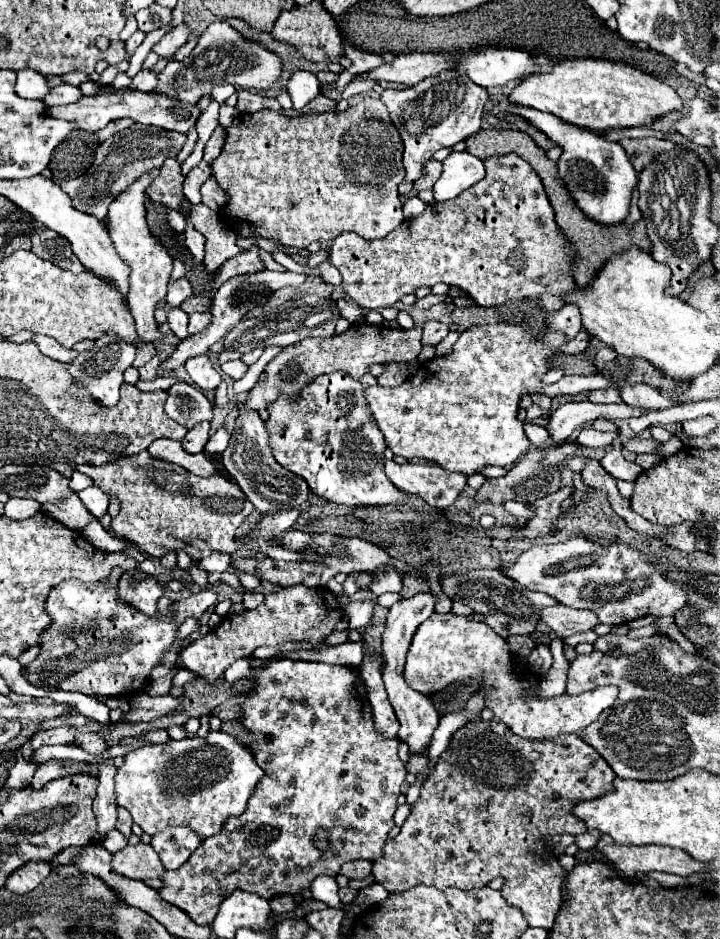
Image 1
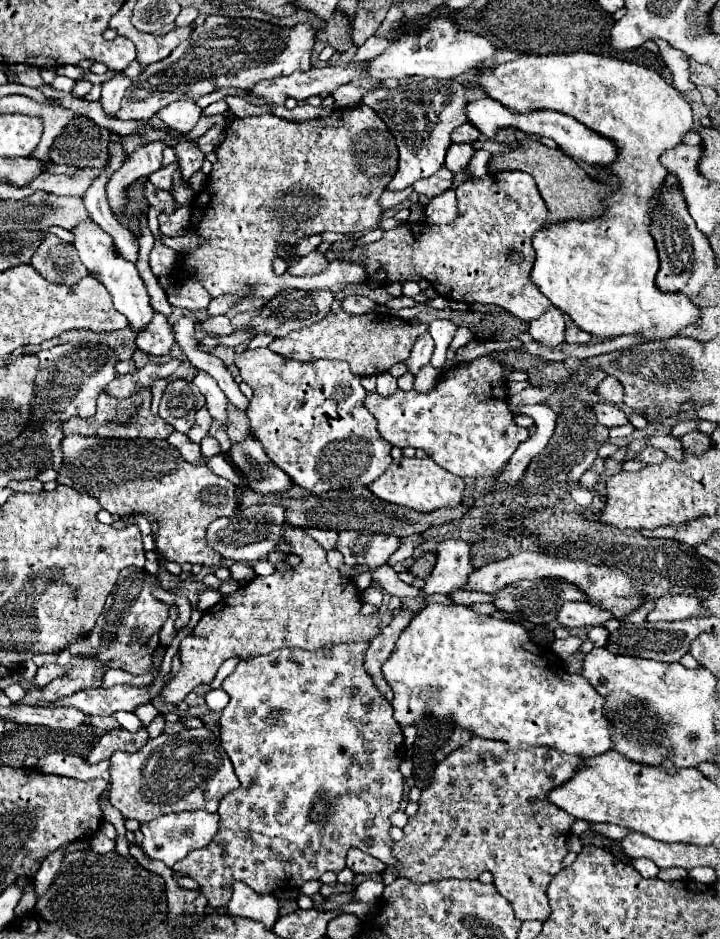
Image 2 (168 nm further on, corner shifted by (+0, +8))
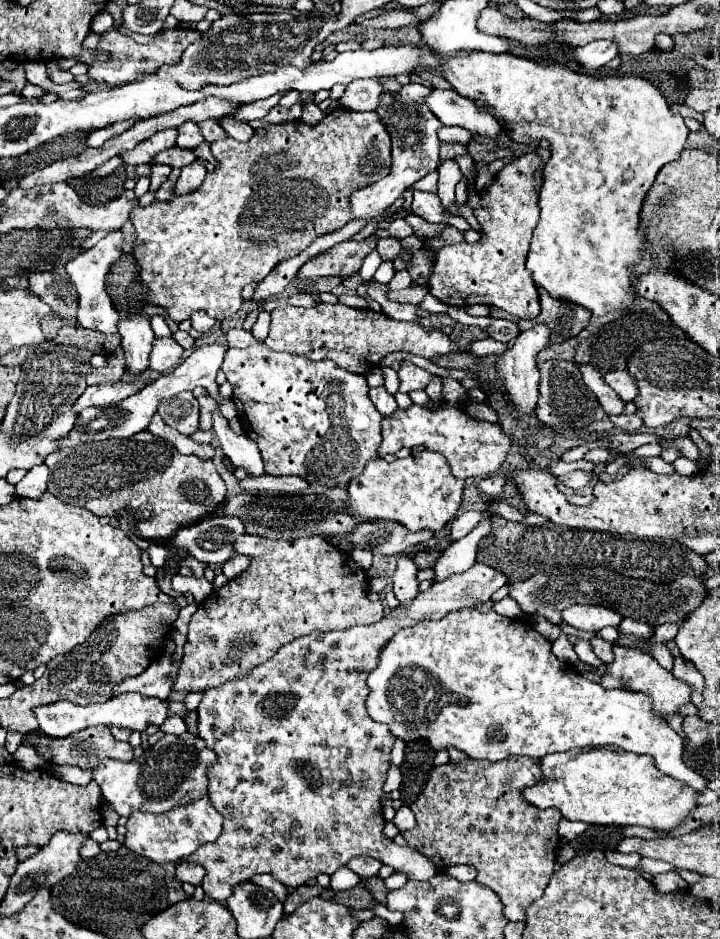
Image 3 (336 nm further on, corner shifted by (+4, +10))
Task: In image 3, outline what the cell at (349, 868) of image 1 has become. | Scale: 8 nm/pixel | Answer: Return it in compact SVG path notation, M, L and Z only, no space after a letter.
M367 856L353 858L353 860L347 864L347 868L351 868L361 880L367 880L367 878L377 876L377 872L379 872L381 866L383 866L383 864L381 864L379 860L373 860L373 858L367 858Z

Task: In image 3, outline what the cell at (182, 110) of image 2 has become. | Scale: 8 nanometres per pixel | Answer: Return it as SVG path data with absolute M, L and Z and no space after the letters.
M193 122L181 124L177 130L179 130L177 146L179 146L179 148L183 148L183 150L195 150L195 148L203 142L203 136L201 136L199 126L197 126L197 124L193 124Z

